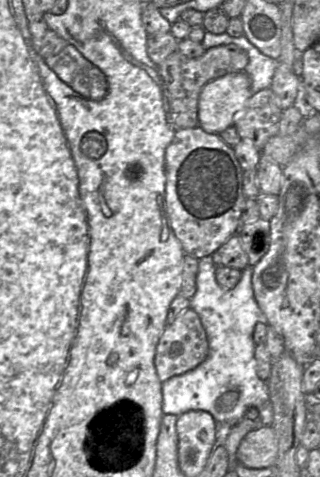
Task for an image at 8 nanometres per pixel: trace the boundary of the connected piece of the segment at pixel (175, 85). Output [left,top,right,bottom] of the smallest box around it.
[159,44,247,129]

